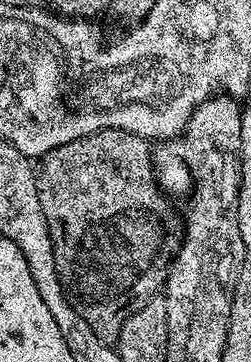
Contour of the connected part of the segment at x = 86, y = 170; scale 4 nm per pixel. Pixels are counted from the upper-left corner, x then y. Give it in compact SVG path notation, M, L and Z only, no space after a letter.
M100 130L54 148L38 162L38 200L50 228L58 276L68 293L68 301L97 336L109 344L115 343L122 324L126 324L131 314L163 291L168 267L184 238L184 219L156 182L152 151L147 138L125 130Z

